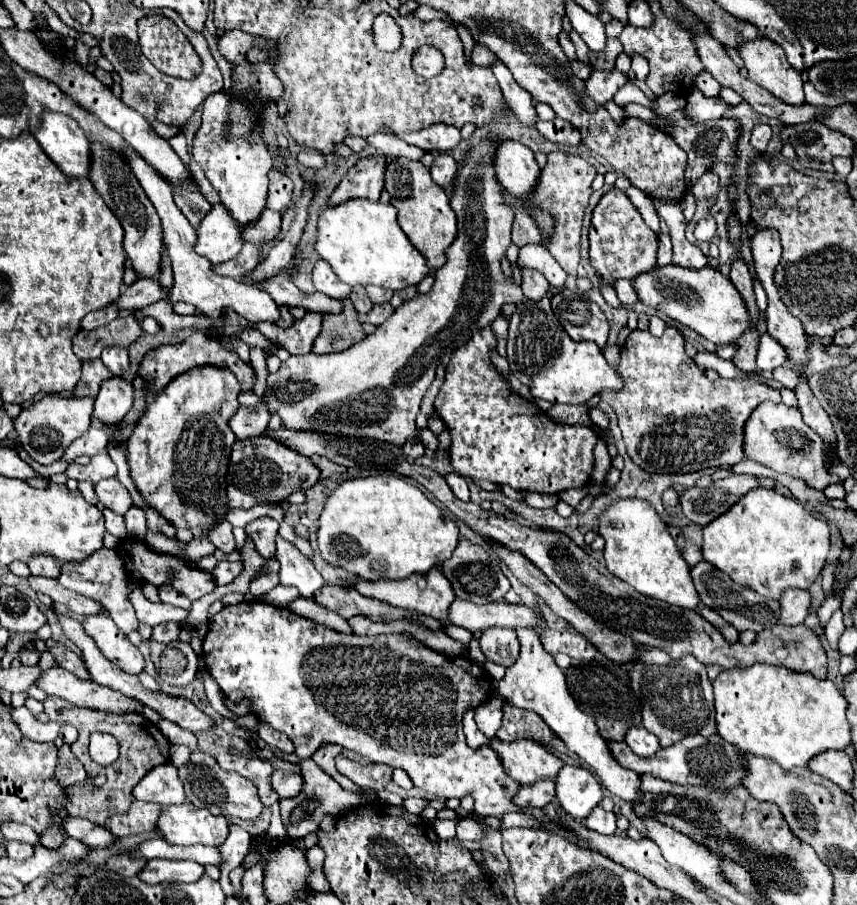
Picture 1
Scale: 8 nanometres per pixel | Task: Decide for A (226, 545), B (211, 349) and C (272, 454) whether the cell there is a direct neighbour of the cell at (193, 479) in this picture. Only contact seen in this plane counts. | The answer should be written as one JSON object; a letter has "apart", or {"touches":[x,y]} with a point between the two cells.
{"A":{"touches":[213,525]},"B":{"touches":[197,367]},"C":{"touches":[226,474]}}

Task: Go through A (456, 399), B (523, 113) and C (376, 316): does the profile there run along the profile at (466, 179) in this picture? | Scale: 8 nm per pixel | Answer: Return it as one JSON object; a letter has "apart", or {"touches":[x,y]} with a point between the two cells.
{"A":{"touches":[468,340]},"B":"apart","C":{"touches":[388,318]}}

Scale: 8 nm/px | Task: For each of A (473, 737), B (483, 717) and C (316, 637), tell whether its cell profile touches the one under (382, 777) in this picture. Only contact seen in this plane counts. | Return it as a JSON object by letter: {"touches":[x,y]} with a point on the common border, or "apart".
{"A":"apart","B":"apart","C":{"touches":[381,763]}}

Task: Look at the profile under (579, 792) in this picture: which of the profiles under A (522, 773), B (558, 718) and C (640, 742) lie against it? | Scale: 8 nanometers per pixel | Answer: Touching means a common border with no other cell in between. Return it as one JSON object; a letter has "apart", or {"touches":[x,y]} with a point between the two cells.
{"A":{"touches":[559,772]},"B":{"touches":[593,773]},"C":"apart"}

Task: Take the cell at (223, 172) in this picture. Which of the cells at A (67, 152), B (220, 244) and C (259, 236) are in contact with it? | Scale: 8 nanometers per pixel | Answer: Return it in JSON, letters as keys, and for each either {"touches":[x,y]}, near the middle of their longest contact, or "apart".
{"A":"apart","B":{"touches":[230,214]},"C":{"touches":[254,220]}}

